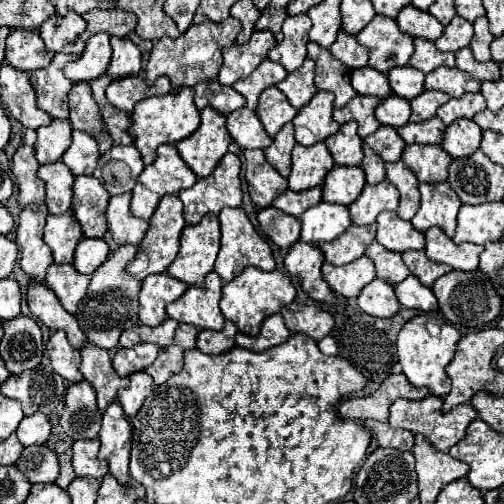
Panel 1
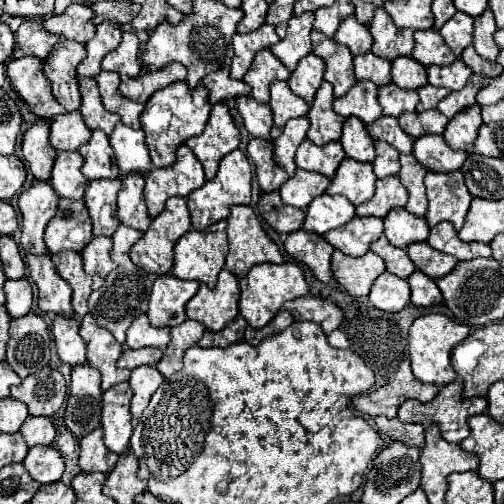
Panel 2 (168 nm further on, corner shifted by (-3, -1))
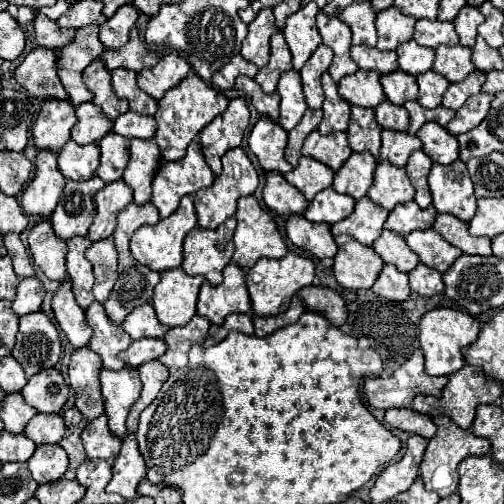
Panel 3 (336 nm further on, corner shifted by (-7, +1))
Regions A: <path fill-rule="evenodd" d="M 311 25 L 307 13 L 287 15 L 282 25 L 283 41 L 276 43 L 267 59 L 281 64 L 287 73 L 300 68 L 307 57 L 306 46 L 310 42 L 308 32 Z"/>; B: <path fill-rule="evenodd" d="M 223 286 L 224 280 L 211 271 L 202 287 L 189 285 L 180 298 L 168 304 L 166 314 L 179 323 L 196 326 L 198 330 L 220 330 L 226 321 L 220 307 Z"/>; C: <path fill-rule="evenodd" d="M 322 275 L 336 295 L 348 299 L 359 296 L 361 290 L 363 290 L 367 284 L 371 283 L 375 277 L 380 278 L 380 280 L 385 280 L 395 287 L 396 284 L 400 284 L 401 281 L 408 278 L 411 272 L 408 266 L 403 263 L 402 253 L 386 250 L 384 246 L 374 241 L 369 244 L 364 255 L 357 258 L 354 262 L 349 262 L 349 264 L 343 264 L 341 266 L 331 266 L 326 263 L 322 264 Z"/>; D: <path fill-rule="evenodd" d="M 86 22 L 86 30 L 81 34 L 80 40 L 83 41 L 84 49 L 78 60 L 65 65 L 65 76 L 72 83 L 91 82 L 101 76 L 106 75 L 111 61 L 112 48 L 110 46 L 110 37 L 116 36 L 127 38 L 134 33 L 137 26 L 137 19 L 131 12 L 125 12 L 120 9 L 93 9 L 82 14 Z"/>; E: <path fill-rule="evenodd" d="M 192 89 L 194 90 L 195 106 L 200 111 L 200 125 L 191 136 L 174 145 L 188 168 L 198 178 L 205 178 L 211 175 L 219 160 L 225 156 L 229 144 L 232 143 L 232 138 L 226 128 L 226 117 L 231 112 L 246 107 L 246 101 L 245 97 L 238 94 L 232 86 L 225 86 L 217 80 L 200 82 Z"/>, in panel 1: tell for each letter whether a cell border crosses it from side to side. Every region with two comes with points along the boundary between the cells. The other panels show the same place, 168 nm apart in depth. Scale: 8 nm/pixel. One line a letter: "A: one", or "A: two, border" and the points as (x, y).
A: one
B: one
C: two, border (363, 255), (366, 255), (371, 260), (376, 276)
D: two, border (109, 37), (104, 31), (95, 33), (85, 44)
E: two, border (199, 110), (209, 106), (225, 117)

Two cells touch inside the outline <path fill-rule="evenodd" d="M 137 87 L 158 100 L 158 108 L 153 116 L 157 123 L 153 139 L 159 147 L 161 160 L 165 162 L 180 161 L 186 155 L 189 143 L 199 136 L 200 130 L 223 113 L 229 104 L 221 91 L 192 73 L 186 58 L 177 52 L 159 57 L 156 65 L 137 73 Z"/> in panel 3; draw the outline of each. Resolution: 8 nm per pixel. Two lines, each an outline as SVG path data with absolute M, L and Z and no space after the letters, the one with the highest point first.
M177 52L159 57L153 67L137 73L137 87L154 99L162 99L172 86L191 74L191 66L186 58Z
M194 73L188 74L178 85L172 86L162 99L158 100L158 108L154 114L157 123L154 141L165 162L180 161L186 155L189 143L199 136L200 130L206 127L217 115L228 108L229 100L221 91L211 84L204 83Z

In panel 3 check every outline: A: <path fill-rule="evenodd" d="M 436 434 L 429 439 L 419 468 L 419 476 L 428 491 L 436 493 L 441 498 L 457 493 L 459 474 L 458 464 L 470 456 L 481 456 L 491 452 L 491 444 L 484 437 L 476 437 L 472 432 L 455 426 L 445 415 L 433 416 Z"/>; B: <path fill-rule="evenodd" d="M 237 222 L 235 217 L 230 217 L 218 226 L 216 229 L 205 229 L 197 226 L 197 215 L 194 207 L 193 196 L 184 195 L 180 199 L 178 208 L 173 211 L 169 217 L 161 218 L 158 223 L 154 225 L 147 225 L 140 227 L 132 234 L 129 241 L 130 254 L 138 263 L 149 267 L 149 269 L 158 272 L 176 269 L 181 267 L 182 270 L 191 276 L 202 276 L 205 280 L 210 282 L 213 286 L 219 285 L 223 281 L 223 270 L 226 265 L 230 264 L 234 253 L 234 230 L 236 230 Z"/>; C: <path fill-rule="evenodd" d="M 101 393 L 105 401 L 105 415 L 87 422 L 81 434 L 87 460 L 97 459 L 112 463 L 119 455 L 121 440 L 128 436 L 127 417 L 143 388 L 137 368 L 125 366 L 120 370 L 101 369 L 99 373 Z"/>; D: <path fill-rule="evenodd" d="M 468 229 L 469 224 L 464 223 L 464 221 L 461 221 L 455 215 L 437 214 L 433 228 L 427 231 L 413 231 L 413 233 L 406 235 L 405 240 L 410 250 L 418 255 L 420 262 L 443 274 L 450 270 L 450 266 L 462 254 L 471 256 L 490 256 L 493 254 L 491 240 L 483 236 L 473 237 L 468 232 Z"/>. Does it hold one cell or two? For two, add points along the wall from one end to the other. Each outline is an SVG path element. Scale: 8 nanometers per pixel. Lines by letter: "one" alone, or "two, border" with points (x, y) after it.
A: one
B: two, border (197, 226), (182, 241), (181, 266)
C: two, border (106, 414), (109, 431), (121, 439)
D: two, border (432, 228), (447, 240), (462, 253)

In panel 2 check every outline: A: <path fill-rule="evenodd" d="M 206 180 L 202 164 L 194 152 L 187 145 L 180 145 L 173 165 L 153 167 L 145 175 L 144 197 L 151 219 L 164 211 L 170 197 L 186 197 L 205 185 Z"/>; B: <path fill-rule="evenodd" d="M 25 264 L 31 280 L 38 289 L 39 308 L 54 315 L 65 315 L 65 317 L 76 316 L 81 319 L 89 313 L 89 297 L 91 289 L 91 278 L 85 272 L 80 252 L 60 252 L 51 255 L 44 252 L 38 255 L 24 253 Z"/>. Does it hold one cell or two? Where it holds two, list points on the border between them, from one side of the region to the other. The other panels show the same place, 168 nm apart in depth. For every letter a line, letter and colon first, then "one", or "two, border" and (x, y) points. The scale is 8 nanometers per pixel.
A: one
B: two, border (51, 255), (50, 258), (56, 272), (71, 288), (70, 299), (74, 315)

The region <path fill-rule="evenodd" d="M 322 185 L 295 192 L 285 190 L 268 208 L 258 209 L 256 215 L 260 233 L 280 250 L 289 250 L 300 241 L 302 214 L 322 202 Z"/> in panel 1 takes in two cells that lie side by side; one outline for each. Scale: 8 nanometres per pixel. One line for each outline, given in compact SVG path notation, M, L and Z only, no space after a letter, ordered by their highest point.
M322 185L299 192L285 190L285 192L282 192L281 195L273 200L272 205L274 208L277 208L277 210L300 219L306 210L318 204L318 202L322 202L321 196Z
M273 205L268 208L258 209L256 215L260 233L275 243L280 250L289 250L293 244L300 241L301 222L285 212L274 208Z

